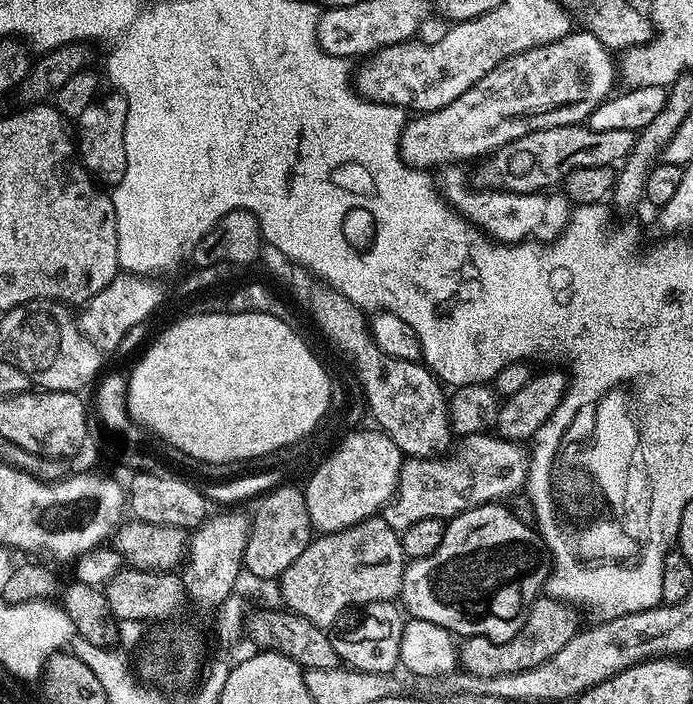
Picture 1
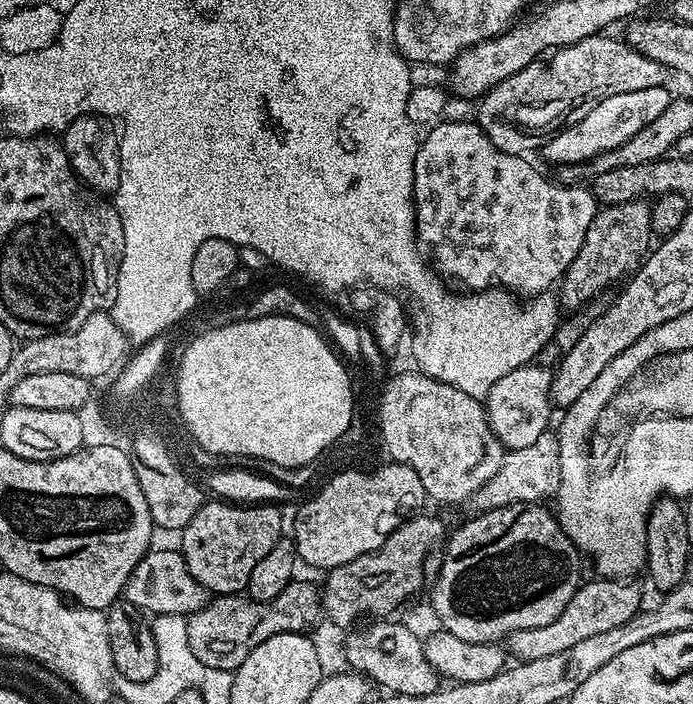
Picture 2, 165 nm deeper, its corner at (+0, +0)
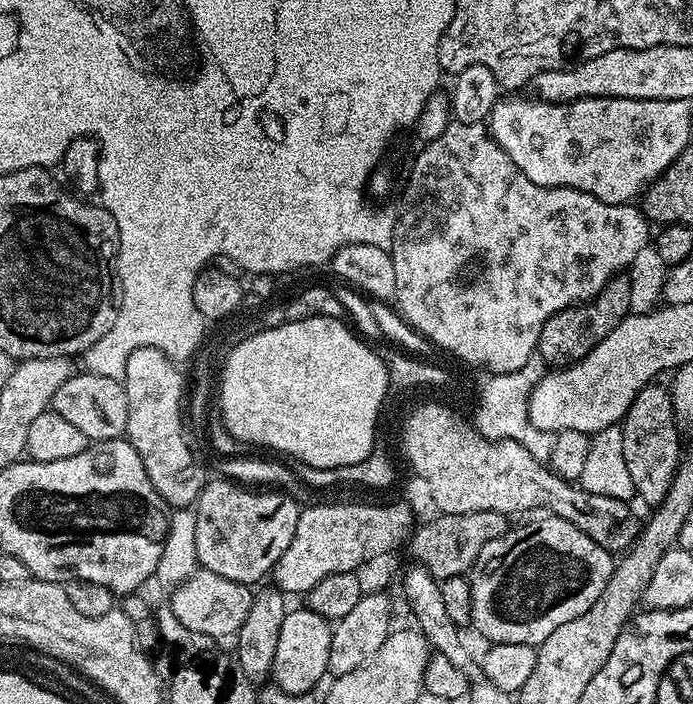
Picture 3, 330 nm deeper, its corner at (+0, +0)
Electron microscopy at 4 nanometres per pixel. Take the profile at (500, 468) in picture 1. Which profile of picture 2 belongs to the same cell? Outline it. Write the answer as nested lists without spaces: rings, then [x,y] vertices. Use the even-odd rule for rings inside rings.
[[[547,430],[539,435],[532,446],[514,449],[505,455],[503,464],[496,474],[484,486],[471,496],[470,504],[476,507],[477,513],[488,512],[491,508],[501,508],[507,504],[531,504],[543,501],[543,496],[551,497],[555,493],[560,480],[560,464],[558,452],[558,438],[555,431]]]

